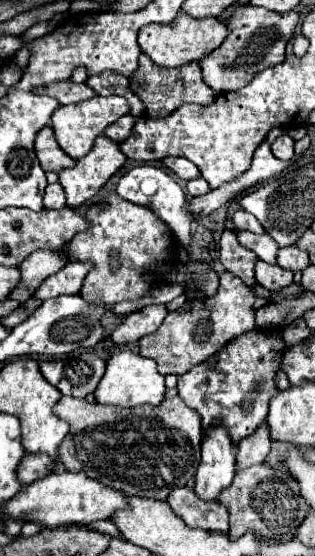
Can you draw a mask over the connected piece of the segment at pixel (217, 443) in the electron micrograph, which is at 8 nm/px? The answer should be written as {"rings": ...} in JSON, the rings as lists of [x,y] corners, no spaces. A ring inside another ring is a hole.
{"rings":[[[216,424],[206,432],[206,438],[202,440],[202,460],[196,472],[194,492],[206,502],[218,500],[218,494],[230,486],[234,474],[232,442],[224,426]]]}

